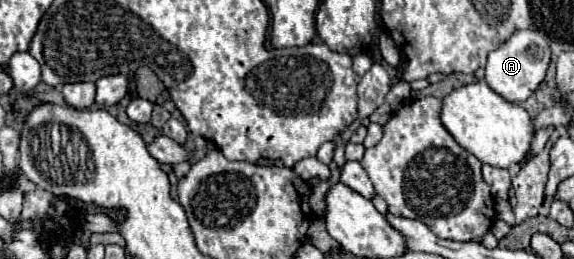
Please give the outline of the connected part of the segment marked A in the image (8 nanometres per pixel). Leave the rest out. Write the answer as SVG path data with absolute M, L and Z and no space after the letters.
M519 29L499 49L489 53L485 67L485 81L503 99L511 103L523 103L527 97L533 95L533 91L545 79L549 63L551 63L551 49L547 37L533 29Z

